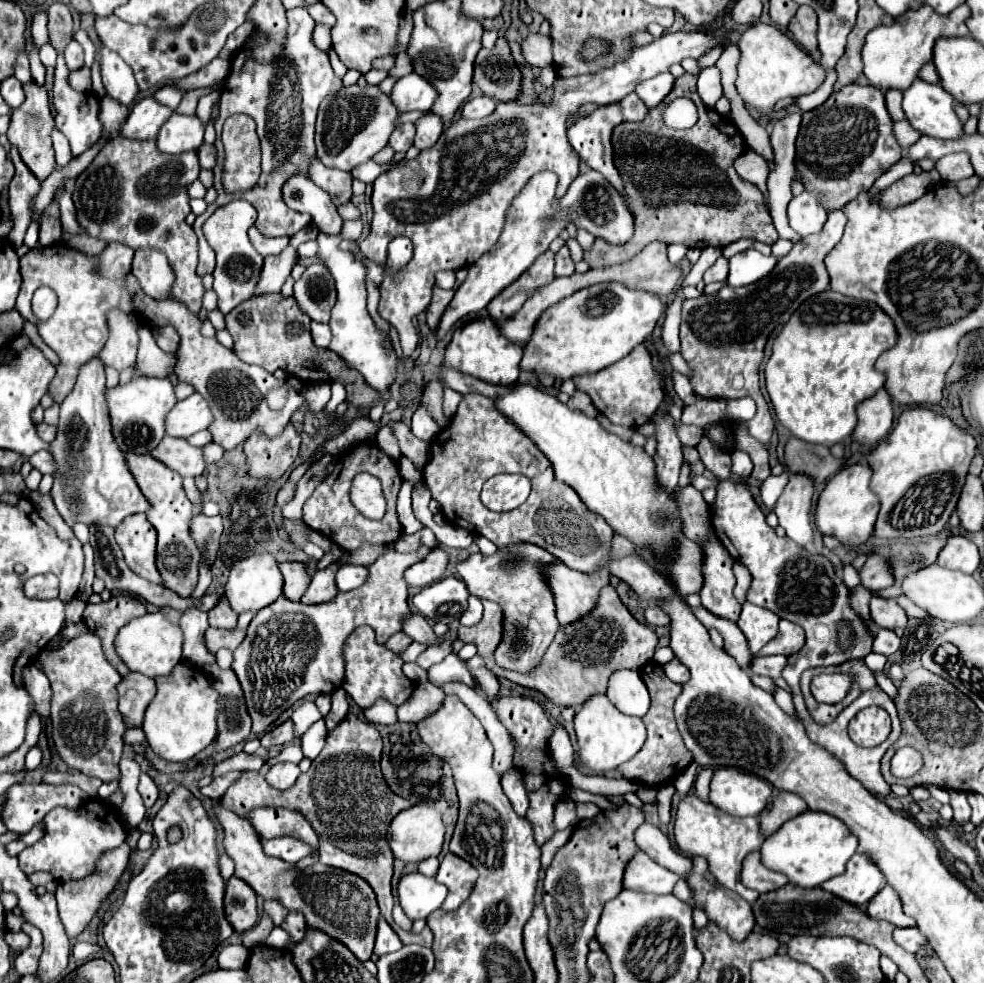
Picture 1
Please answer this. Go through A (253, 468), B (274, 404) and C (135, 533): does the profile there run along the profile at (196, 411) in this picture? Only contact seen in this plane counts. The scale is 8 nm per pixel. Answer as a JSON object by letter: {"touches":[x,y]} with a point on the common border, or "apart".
{"A":"apart","B":{"touches":[208,406]},"C":"apart"}

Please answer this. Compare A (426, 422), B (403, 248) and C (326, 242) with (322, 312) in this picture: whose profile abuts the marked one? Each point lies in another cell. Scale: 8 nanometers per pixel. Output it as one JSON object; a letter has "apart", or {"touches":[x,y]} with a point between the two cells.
{"A":"apart","B":"apart","C":{"touches":[335,287]}}

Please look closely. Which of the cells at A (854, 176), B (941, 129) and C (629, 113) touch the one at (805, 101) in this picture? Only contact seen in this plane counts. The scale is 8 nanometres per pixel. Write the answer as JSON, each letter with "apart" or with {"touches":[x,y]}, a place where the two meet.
{"A":{"touches":[819,104]},"B":"apart","C":"apart"}

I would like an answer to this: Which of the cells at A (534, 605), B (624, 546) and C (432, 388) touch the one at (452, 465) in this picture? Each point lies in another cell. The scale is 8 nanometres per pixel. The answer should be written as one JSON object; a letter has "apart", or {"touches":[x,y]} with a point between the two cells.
{"A":{"touches":[532,544]},"B":{"touches":[610,546]},"C":{"touches":[446,426]}}

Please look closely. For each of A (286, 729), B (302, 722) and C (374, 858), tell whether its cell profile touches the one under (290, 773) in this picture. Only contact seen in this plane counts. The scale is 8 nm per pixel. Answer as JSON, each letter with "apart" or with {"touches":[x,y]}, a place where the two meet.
{"A":"apart","B":"apart","C":{"touches":[281,789]}}

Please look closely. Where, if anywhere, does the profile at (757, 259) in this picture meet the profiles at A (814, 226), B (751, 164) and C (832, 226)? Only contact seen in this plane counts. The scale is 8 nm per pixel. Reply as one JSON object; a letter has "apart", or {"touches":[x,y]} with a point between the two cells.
{"A":"apart","B":"apart","C":{"touches":[755,280]}}

